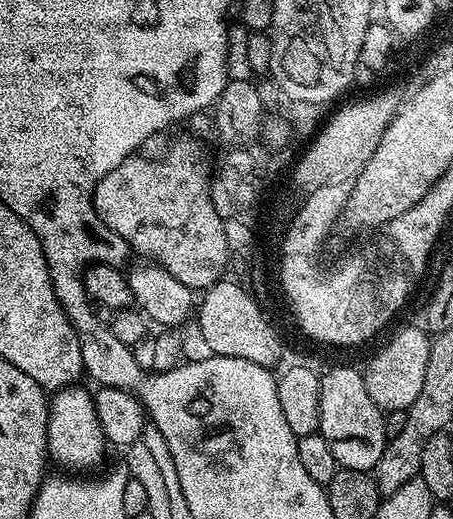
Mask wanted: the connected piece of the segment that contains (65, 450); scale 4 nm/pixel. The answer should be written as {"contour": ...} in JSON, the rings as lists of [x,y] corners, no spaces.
{"contour":[[[82,385],[66,386],[50,395],[47,411],[47,453],[50,461],[64,466],[64,471],[91,470],[103,458],[105,439],[101,432],[101,420],[97,420],[97,408],[92,391],[82,390]]]}

